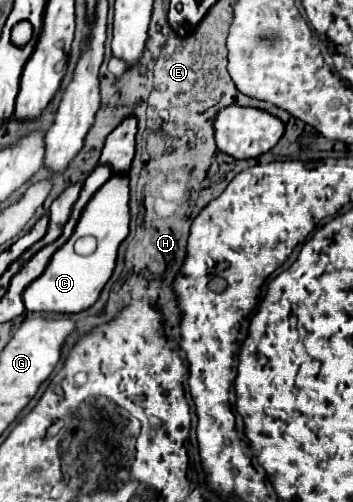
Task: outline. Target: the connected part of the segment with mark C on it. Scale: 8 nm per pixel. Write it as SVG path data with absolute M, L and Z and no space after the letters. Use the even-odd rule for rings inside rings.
M112 175L98 191L96 195L88 201L88 205L82 211L82 217L72 233L72 237L68 239L68 243L64 247L60 247L50 263L48 269L44 269L44 273L34 279L28 289L24 291L24 305L28 313L80 313L88 307L92 307L102 291L102 287L106 285L106 281L110 279L112 271L114 271L114 261L116 261L116 253L120 243L128 237L128 221L130 221L130 211L128 211L128 177L118 177ZM92 235L98 241L98 247L92 255L78 255L74 251L74 241L80 237Z

